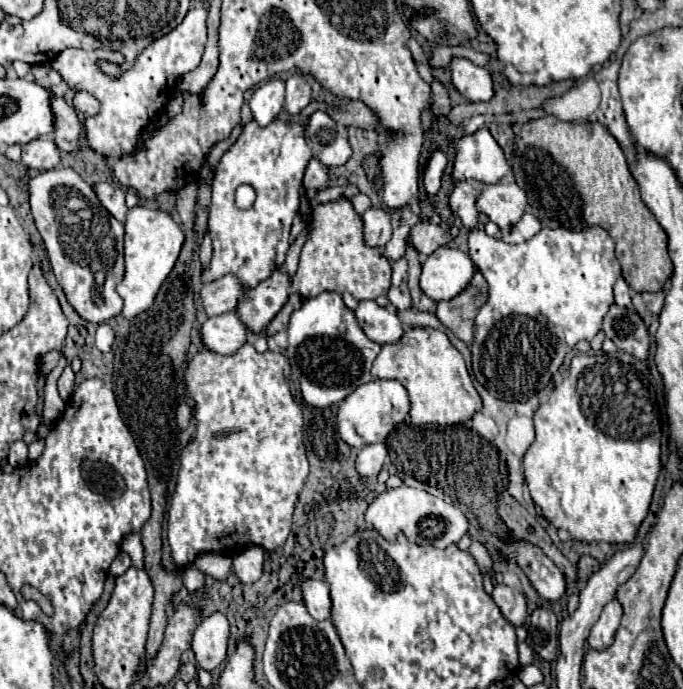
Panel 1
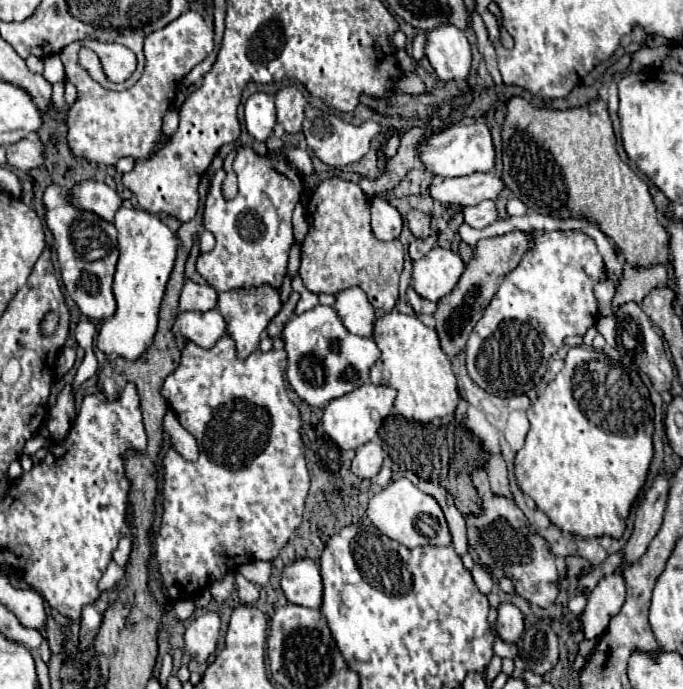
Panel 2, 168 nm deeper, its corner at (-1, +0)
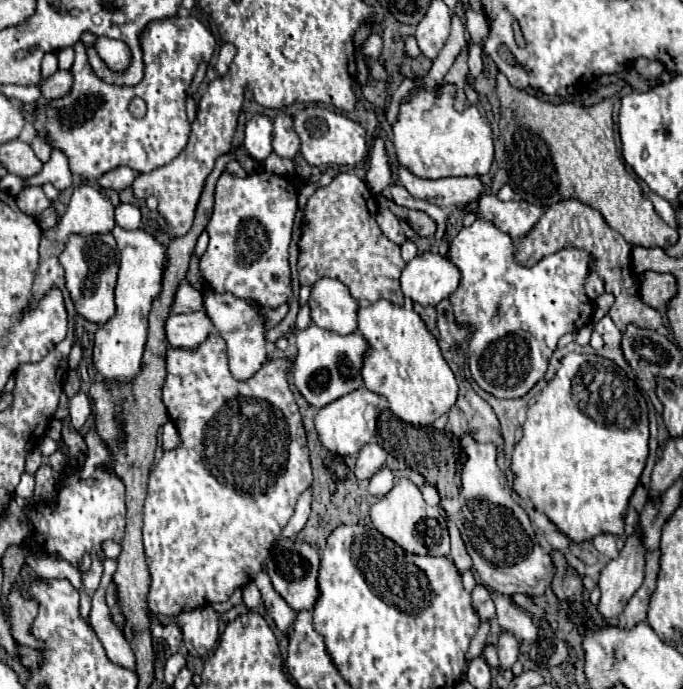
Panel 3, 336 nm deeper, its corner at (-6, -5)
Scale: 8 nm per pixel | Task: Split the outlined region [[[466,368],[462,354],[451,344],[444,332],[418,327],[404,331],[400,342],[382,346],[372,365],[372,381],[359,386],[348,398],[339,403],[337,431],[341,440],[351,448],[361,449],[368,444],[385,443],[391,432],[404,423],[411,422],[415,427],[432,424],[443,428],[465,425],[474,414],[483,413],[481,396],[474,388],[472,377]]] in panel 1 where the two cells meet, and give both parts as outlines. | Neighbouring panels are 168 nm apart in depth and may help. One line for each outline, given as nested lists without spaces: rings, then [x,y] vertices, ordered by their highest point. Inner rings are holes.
[[[413,327],[404,331],[404,336],[400,342],[382,346],[378,357],[374,359],[371,375],[373,379],[398,380],[406,388],[411,404],[409,419],[415,427],[425,427],[432,424],[444,428],[453,425],[465,425],[474,414],[483,413],[481,396],[474,388],[472,377],[466,368],[462,354],[451,344],[444,332],[432,328]]]
[[[372,379],[356,388],[337,407],[337,431],[341,440],[351,448],[361,449],[368,444],[385,443],[397,426],[409,423],[411,404],[406,388],[392,379]]]

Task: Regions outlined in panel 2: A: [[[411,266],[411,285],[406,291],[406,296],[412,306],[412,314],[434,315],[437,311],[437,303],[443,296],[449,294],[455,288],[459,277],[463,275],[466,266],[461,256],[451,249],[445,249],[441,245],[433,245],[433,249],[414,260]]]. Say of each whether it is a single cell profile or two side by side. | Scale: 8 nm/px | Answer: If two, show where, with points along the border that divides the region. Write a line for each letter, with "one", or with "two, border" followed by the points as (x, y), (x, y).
A: two, border (410, 287), (422, 297), (435, 302)

